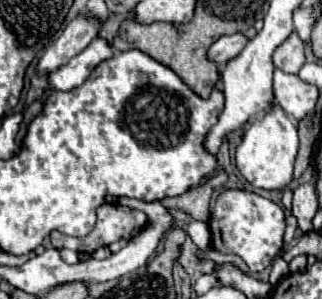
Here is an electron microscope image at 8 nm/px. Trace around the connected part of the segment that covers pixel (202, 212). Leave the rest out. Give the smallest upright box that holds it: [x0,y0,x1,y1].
[160,172,226,220]

